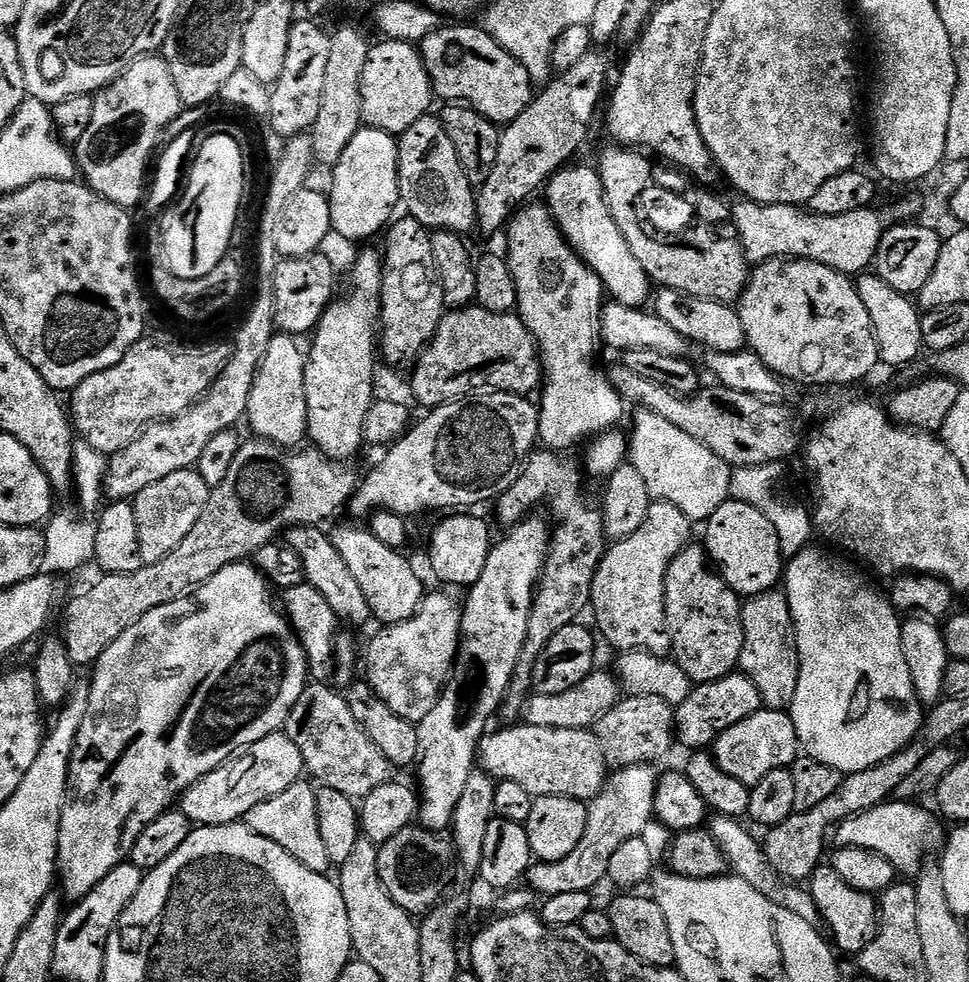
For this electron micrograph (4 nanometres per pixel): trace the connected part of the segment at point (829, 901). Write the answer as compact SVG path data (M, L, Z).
M821 862L814 874L806 881L806 887L812 893L814 906L818 906L823 927L832 931L831 943L837 953L859 957L862 950L876 937L878 927L878 900L873 893L854 890L846 886L842 878L832 869L831 863Z

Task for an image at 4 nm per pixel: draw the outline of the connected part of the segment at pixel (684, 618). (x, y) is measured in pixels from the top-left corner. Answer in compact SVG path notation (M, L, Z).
M696 542L689 543L678 558L670 562L664 582L670 652L676 664L686 670L693 685L709 684L739 669L744 641L741 607L741 597L730 590L720 573L714 570L707 548Z

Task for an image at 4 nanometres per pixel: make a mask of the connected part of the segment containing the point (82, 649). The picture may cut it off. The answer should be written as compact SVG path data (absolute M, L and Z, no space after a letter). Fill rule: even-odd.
M252 438L249 444L248 441L241 443L238 458L234 458L234 463L230 465L230 474L226 474L222 486L209 491L206 510L202 510L202 518L194 522L194 530L186 534L186 538L173 552L166 554L162 562L145 564L143 568L130 574L101 575L101 580L93 588L86 589L81 596L76 596L69 602L68 609L64 612L62 639L73 665L95 665L100 655L123 632L130 630L130 626L134 626L138 618L150 614L150 610L158 606L166 606L170 602L181 600L188 593L196 591L201 584L214 578L218 570L255 557L259 548L283 537L289 528L303 524L323 525L323 520L330 519L343 504L345 507L357 490L358 475L356 476L354 469L348 467L352 466L331 460L329 456L323 456L319 450L311 446L289 450L259 438Z

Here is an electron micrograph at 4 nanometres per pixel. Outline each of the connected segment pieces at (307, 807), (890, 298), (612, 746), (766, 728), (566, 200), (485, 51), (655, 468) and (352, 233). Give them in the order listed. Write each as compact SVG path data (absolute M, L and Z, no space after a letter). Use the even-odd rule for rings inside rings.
M301 778L286 790L282 790L282 794L266 802L258 802L254 810L244 815L242 823L254 834L262 838L270 838L275 844L282 846L282 850L298 858L298 862L302 862L306 870L327 873L333 867L330 862L330 853L326 851L326 846L322 843L322 830L318 830L316 788L307 779Z
M869 270L855 277L854 283L858 290L858 298L866 305L870 314L872 329L878 342L880 364L889 364L892 368L907 369L921 359L924 343L922 342L921 309L914 303L912 296L903 296L894 286L886 286L875 271Z
M628 696L621 698L604 717L597 720L594 731L602 742L602 754L609 769L619 770L635 764L652 764L674 748L674 708L663 698Z
M761 710L750 714L738 726L730 726L730 730L722 733L710 749L715 756L718 766L730 774L730 778L738 778L750 790L770 770L791 768L801 755L800 739L794 730L791 715L784 710Z
M584 164L572 167L561 168L546 185L546 207L552 213L552 219L560 227L564 239L580 253L584 263L604 284L605 293L613 301L644 302L640 300L647 298L650 281L647 274L636 267L636 260L628 253L626 238L622 238L622 230L618 230L614 218L608 213L599 171Z
M452 24L435 28L425 40L419 41L420 56L424 60L426 70L430 74L432 91L444 102L459 102L469 108L478 110L487 120L497 126L514 122L532 101L534 95L534 82L520 61L516 60L504 47L494 39L483 27L471 28L468 24Z
M641 407L633 412L634 426L630 431L628 460L645 481L652 499L678 506L693 523L706 522L730 498L731 465L722 462L702 442L695 441L690 434L671 425L662 415Z
M362 126L358 134L346 146L342 158L331 169L332 189L327 189L326 195L330 202L330 218L332 219L332 232L340 235L344 240L368 240L371 236L379 237L387 229L397 215L396 207L401 207L400 175L398 174L398 154L400 146L397 137L383 132L377 128Z

